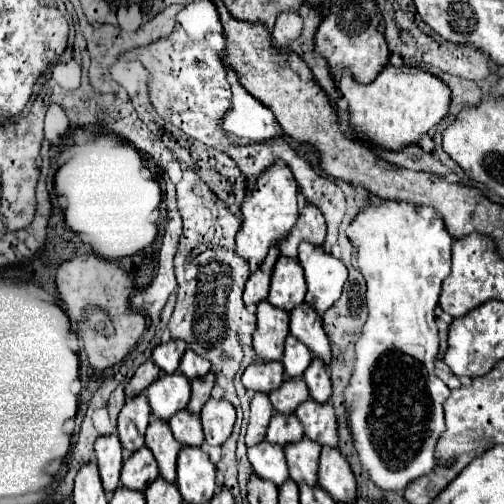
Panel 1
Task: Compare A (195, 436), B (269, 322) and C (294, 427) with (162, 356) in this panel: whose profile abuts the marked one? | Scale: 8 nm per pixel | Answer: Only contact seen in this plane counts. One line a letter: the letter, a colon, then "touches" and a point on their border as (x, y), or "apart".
A: apart
B: apart
C: apart

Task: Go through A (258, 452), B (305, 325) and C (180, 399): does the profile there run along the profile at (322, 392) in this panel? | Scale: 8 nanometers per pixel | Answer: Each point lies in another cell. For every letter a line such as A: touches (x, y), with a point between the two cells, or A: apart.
A: apart
B: touches (321, 361)
C: apart

